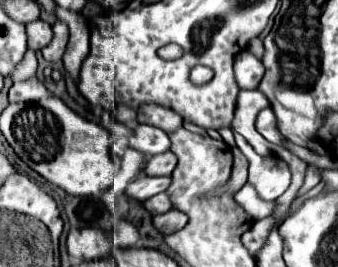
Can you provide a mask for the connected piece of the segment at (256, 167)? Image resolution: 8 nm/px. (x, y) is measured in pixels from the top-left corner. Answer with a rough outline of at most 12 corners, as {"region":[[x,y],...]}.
{"region":[[239,133],[237,147],[249,159],[249,183],[261,199],[287,191],[291,171],[277,157],[259,157]]}

